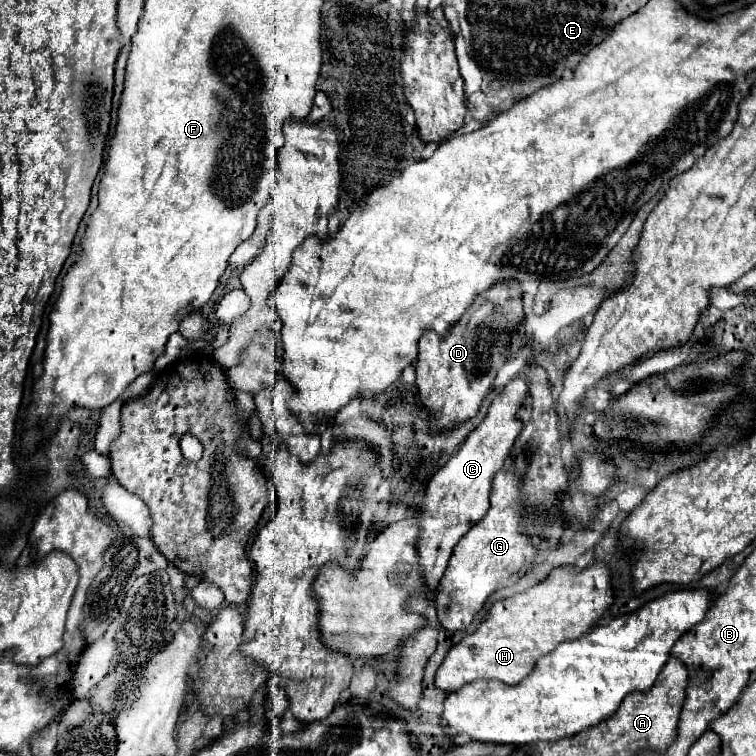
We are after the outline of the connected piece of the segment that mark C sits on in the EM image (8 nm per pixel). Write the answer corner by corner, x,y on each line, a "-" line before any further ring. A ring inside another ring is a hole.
517,375
515,379
511,379
503,387
503,391
497,393
493,403
489,405
487,415
469,433
459,453
453,455
429,479
427,497
421,503
423,525
421,525
421,535
419,535
419,555
421,555
419,561
421,561
423,573
427,575
429,589
435,589
435,585
439,585
443,571
447,569
449,557
453,553
453,547
459,543
459,539
471,529
471,525
481,521
481,517
487,513
495,473
503,469
505,461
511,457
515,439
523,431
523,421
517,417
517,413
525,405
527,393
529,393
527,377

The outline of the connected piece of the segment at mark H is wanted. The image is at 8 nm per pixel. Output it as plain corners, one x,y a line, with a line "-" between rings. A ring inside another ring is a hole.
601,561
585,569
565,565
553,569
527,591
495,601
487,619
477,625
475,633
449,649
445,661
437,669
435,685
451,693
477,679
499,679
509,685
519,683
535,669
537,659
549,655
559,641
585,635
611,611
615,603
611,579
613,571

